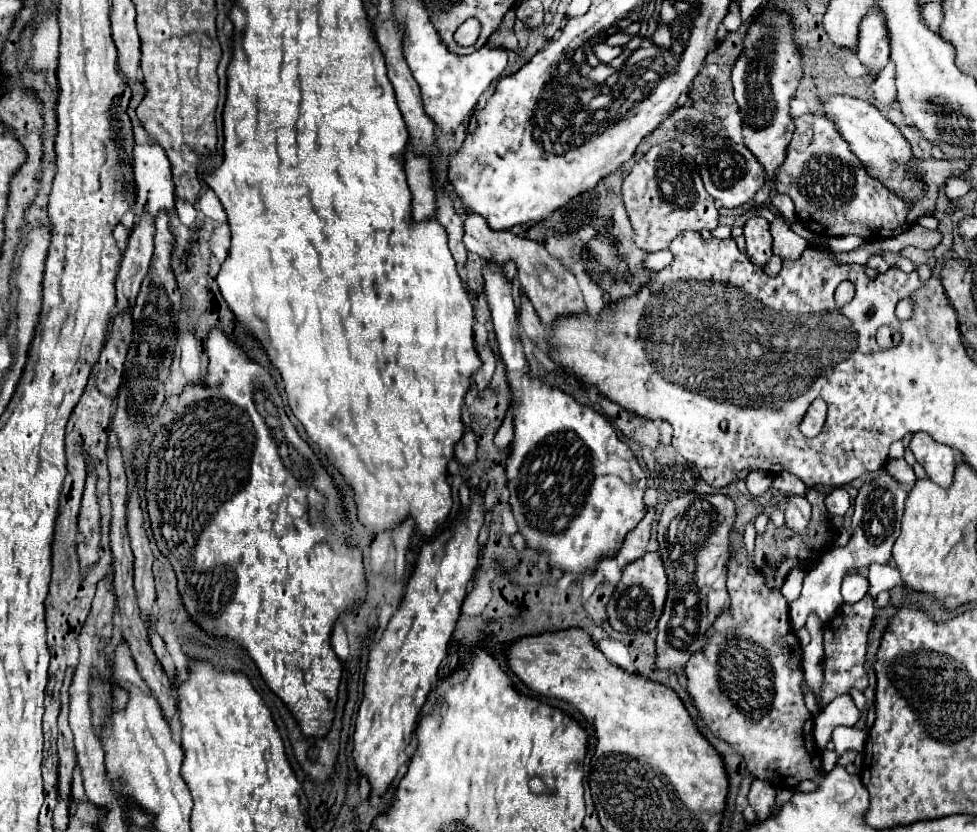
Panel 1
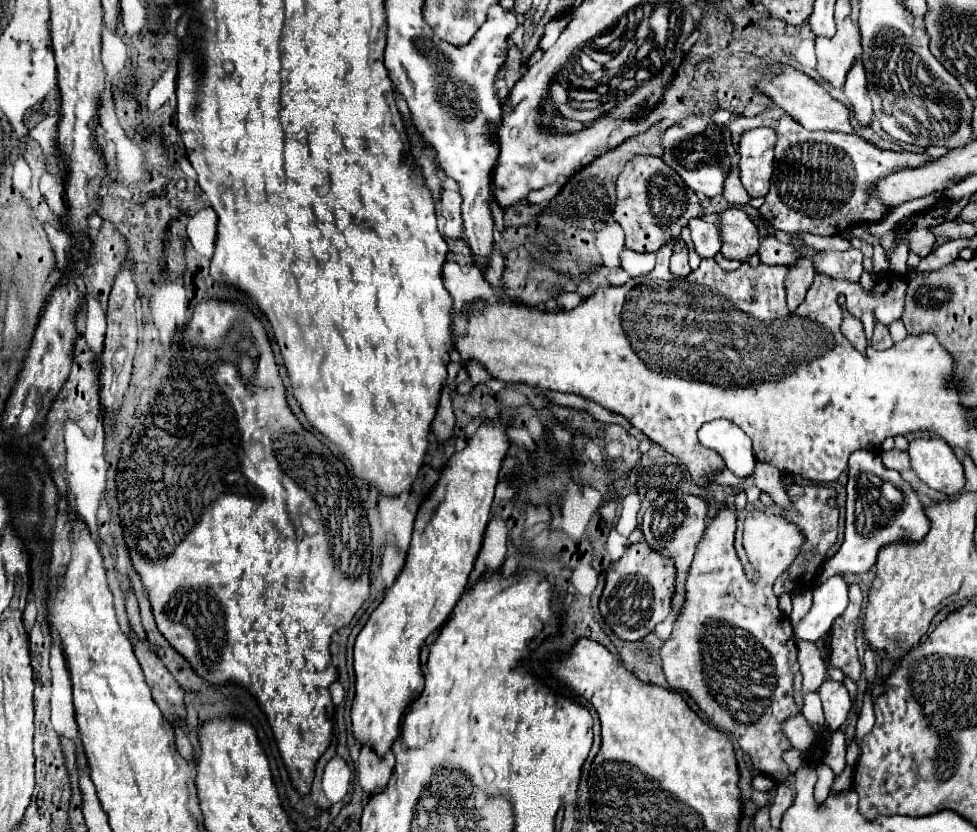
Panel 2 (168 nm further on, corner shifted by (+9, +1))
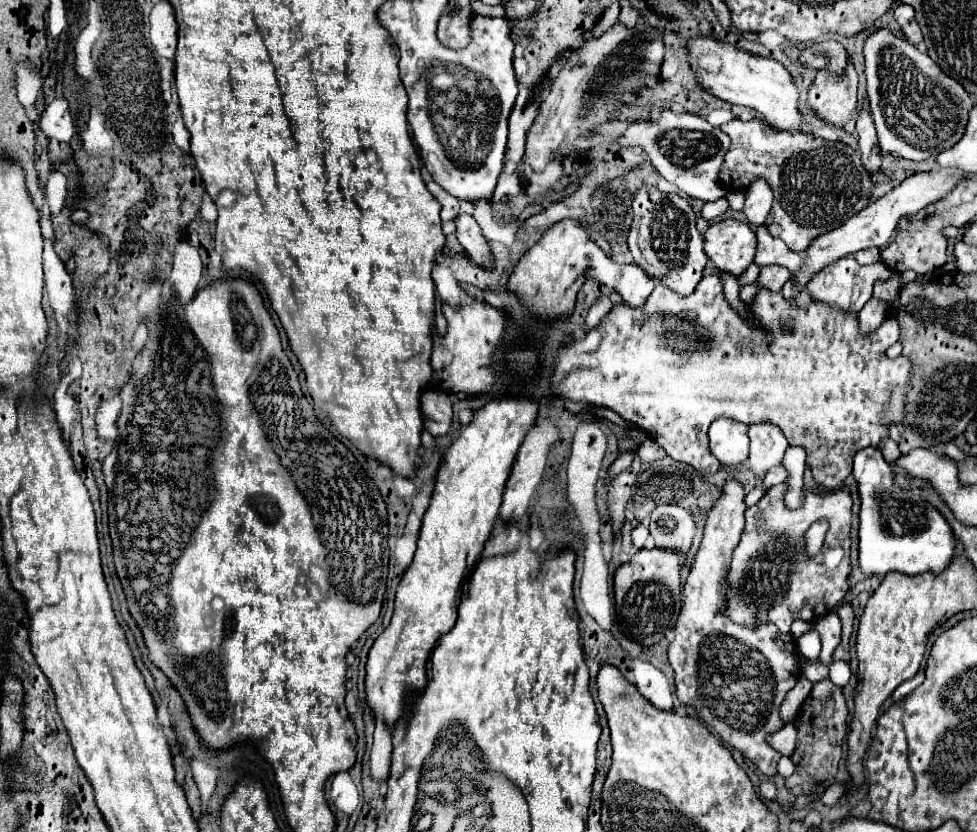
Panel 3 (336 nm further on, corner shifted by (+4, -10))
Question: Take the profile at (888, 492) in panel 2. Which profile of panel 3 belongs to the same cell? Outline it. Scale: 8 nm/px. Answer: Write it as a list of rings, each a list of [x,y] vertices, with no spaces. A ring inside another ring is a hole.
[[[864,448],[858,450],[854,456],[854,478],[858,482],[860,490],[860,528],[858,528],[858,566],[864,574],[874,576],[874,574],[886,574],[886,572],[904,572],[904,574],[922,574],[926,570],[930,572],[942,572],[956,548],[952,528],[944,520],[944,516],[928,504],[918,490],[910,488],[900,488],[894,482],[894,472],[890,464],[884,460],[882,452],[878,448]]]

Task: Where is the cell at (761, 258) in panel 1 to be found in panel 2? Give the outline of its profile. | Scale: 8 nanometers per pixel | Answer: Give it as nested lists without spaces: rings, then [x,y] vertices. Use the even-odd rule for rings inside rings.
[[[729,207],[719,213],[721,225],[721,253],[725,259],[747,261],[759,249],[759,235],[757,225],[737,207]]]

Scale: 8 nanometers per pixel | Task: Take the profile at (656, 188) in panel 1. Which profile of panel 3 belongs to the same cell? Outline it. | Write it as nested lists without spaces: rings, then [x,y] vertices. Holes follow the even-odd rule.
[[[644,184],[634,194],[632,210],[634,218],[628,232],[628,248],[634,262],[650,276],[660,278],[680,296],[690,296],[702,280],[702,270],[708,264],[708,256],[704,252],[704,238],[696,230],[696,214],[688,198],[666,194],[656,186]]]

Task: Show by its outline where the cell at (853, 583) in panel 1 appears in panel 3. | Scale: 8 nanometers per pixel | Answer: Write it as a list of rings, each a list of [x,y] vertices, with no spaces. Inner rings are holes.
[[[810,622],[810,630],[804,632],[804,634],[796,640],[796,644],[798,644],[800,654],[802,654],[806,660],[810,660],[810,662],[818,660],[818,656],[820,656],[820,646],[822,646],[822,644],[820,644],[820,634],[818,634],[814,622]]]

